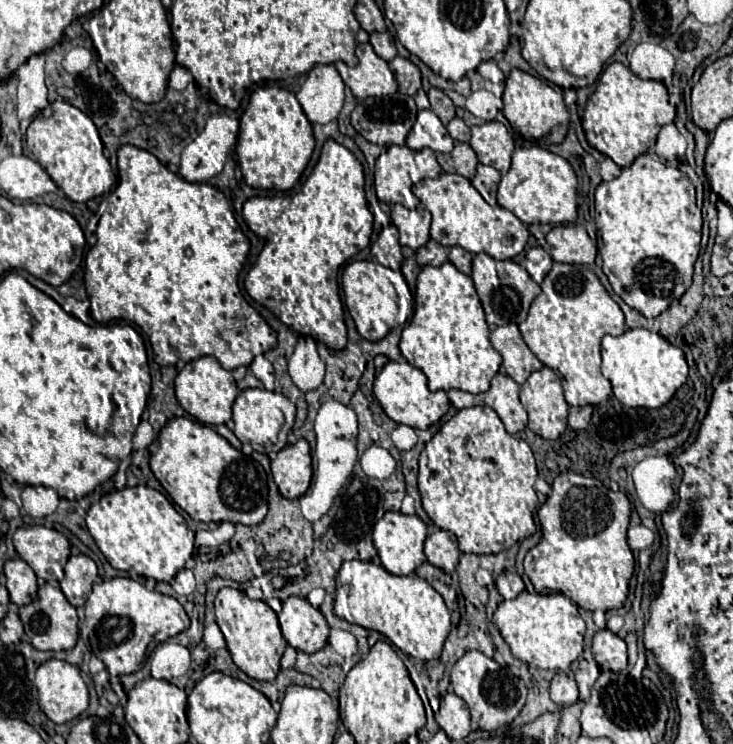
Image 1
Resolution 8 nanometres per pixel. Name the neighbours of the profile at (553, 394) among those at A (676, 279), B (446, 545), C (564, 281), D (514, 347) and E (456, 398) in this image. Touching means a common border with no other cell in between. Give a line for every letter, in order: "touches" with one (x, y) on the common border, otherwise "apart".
A: apart
B: apart
C: touches (561, 383)
D: touches (530, 374)
E: touches (523, 406)

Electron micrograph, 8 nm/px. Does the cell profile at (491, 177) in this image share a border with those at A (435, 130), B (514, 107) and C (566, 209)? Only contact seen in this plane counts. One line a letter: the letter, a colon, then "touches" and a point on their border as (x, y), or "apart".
A: apart
B: apart
C: touches (497, 188)

